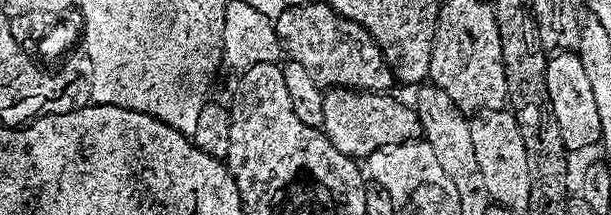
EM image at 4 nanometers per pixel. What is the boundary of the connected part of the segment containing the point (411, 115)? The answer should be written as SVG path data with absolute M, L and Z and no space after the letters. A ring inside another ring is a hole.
M330 88L325 92L321 128L335 150L354 158L367 158L388 144L416 141L423 132L416 107L409 105L408 108L393 94L361 92L358 88Z

